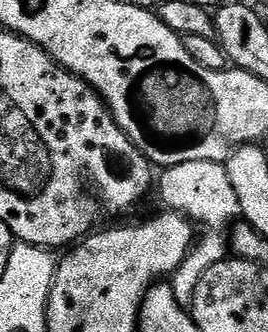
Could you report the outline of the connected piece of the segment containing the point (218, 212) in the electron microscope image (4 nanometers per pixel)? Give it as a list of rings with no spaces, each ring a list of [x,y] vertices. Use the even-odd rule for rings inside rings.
[[[185,161],[166,168],[160,175],[163,176],[160,179],[158,176],[157,191],[159,187],[159,195],[167,206],[164,208],[184,215],[197,228],[197,238],[191,252],[169,279],[177,301],[187,309],[193,301],[193,293],[197,293],[197,281],[201,281],[201,277],[205,277],[205,272],[213,269],[213,265],[228,258],[231,229],[240,218],[237,193],[229,181],[226,166],[217,161]]]

